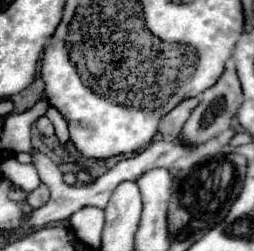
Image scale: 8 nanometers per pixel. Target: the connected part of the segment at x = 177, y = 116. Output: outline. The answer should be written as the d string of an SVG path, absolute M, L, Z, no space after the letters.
M197 97L181 101L173 111L169 111L169 113L161 119L159 131L161 131L165 137L177 137L177 135L181 133L183 125L185 125L185 121L189 119L191 111L197 107L197 103L199 103Z

